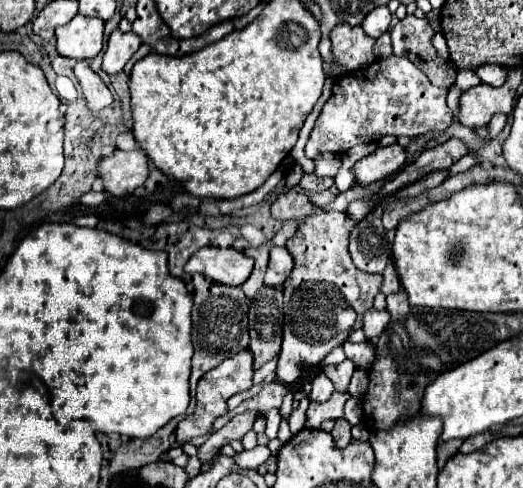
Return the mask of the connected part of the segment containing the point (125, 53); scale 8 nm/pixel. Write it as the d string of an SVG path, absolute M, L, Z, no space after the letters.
M115 30L109 36L107 42L107 50L103 54L103 64L101 70L107 72L109 76L115 76L123 70L123 66L129 62L129 58L137 52L137 48L141 46L141 38L135 32L121 32Z

